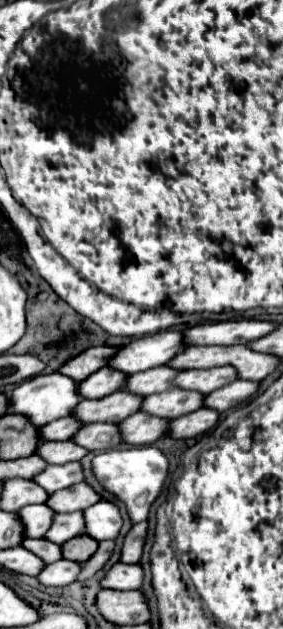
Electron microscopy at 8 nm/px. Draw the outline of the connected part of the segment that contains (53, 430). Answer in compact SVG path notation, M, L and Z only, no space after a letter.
M62 418L62 420L54 420L46 426L40 428L40 436L44 440L70 440L74 436L74 432L78 432L78 428L82 428L84 424L78 418Z

